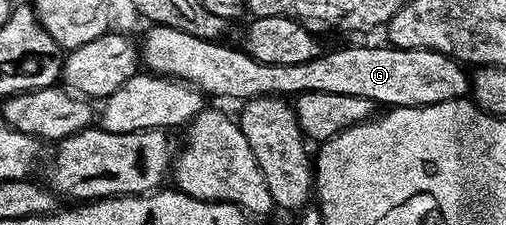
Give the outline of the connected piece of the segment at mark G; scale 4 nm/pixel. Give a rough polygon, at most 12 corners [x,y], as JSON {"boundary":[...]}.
{"boundary":[[149,24],[143,68],[209,98],[330,91],[382,107],[459,101],[469,70],[433,49],[358,43],[267,65]]}

